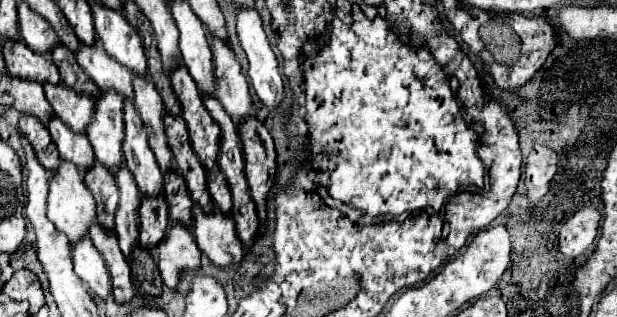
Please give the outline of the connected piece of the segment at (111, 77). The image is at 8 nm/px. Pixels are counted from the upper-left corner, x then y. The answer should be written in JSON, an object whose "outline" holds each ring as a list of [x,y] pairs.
{"outline":[[[95,41],[95,45],[79,43],[75,57],[99,89],[117,89],[123,99],[133,99],[133,73],[117,65],[117,61],[101,49],[101,41]]]}

